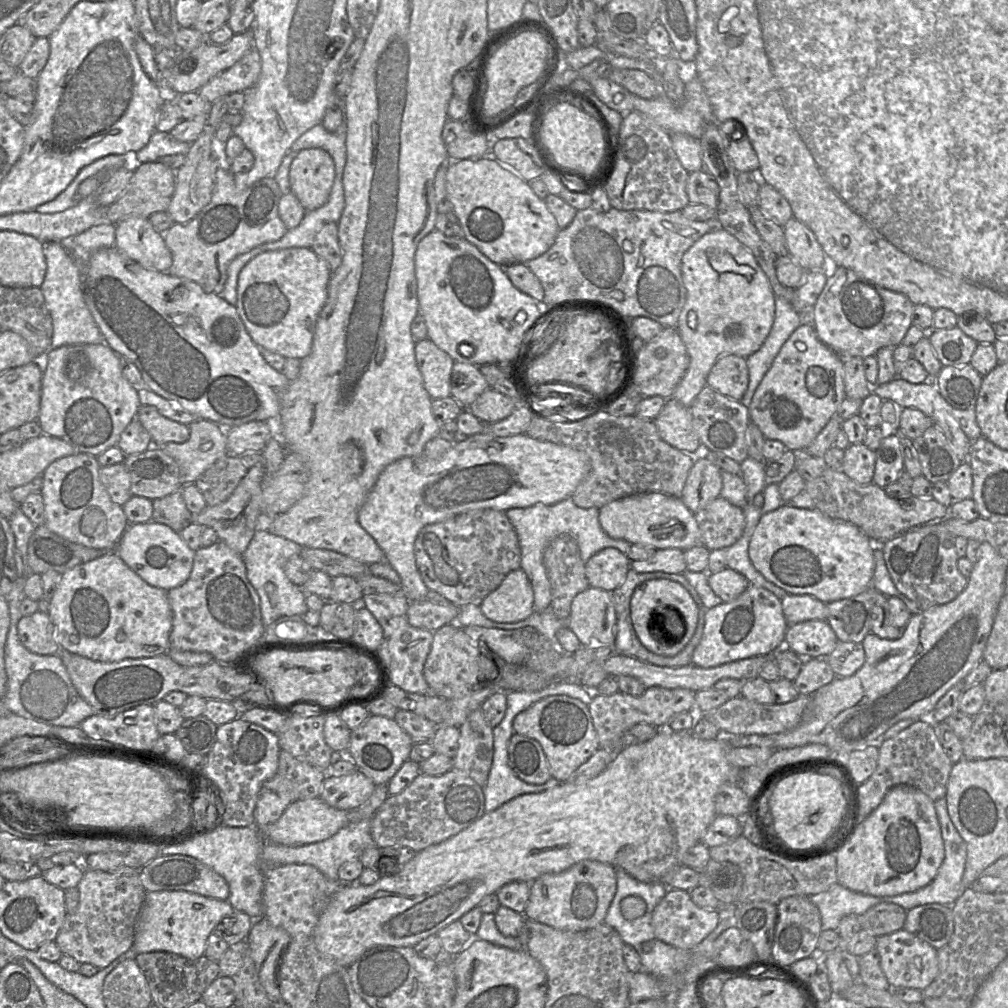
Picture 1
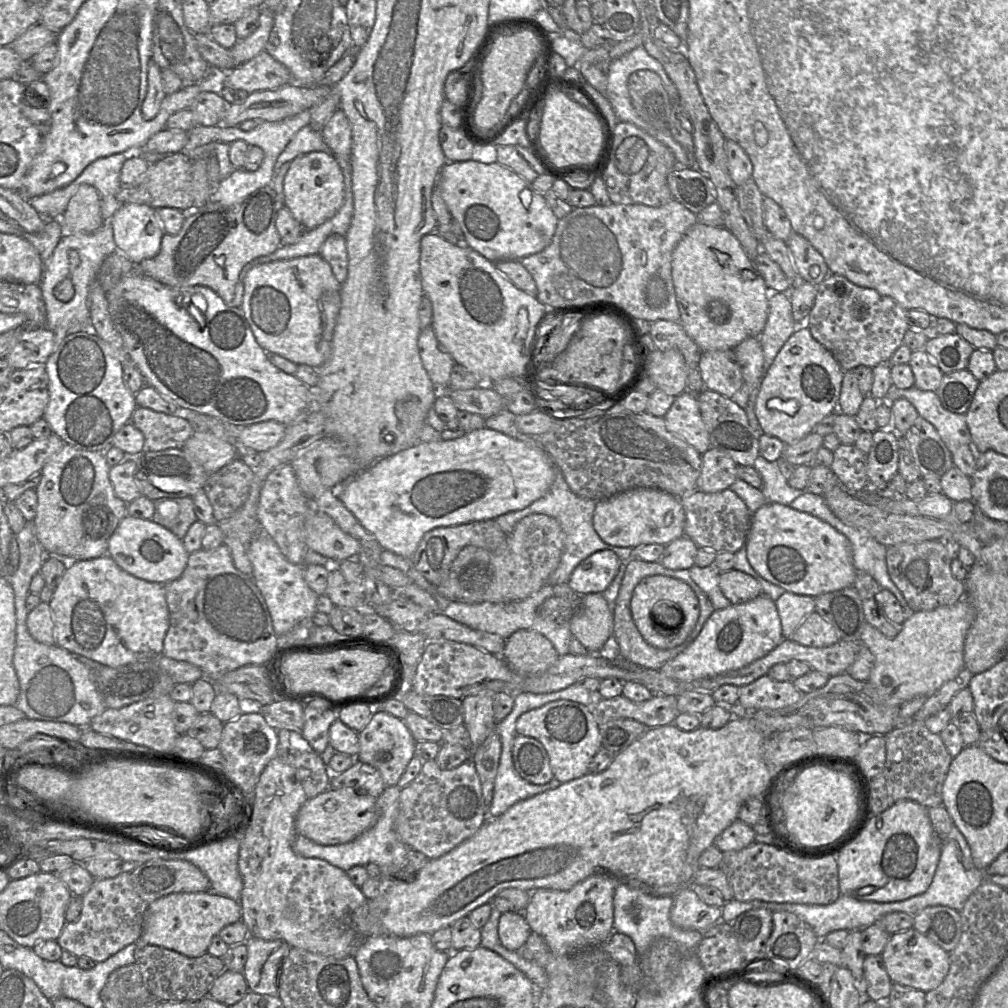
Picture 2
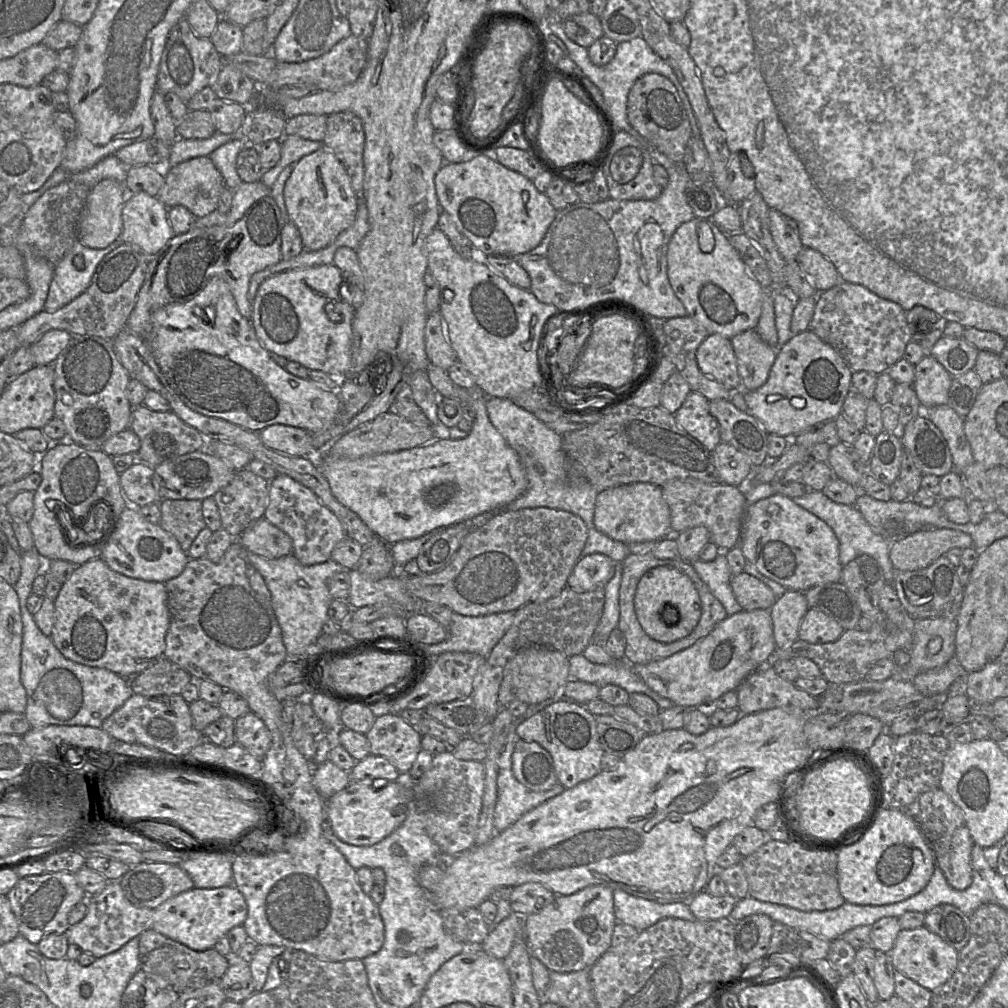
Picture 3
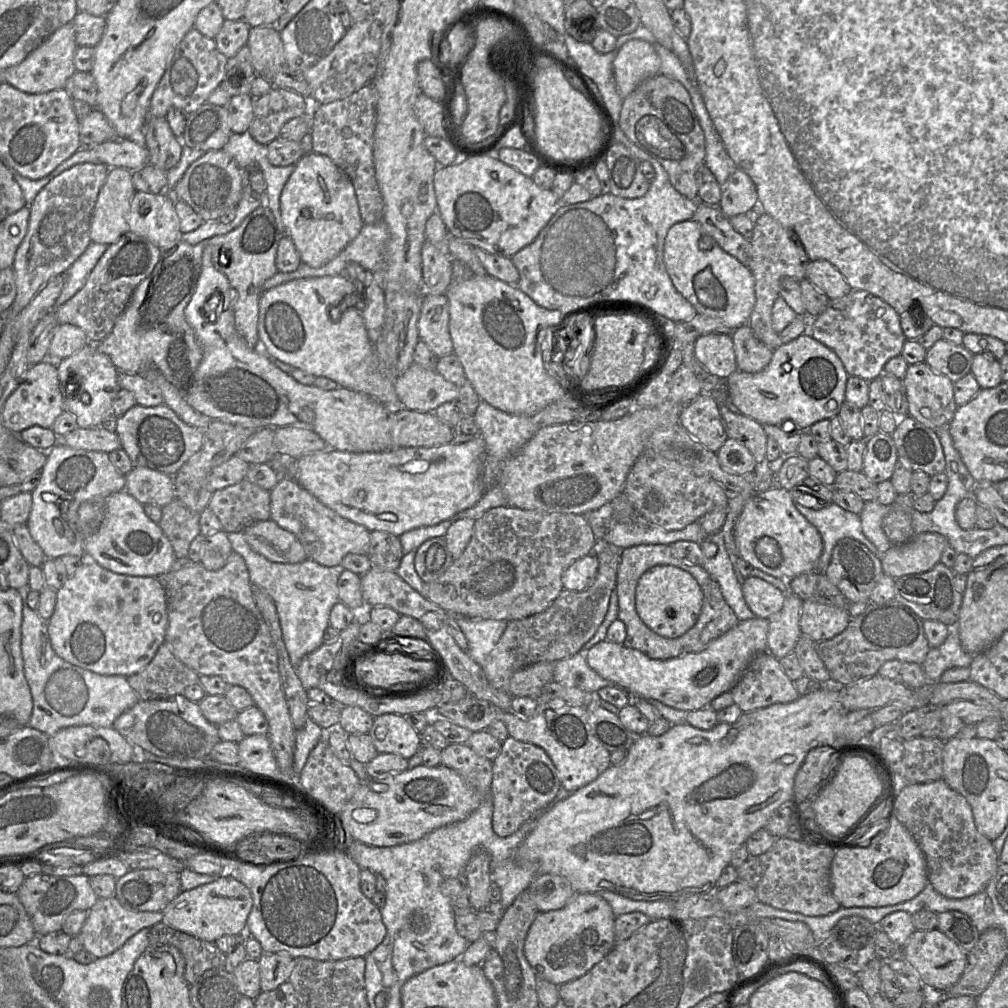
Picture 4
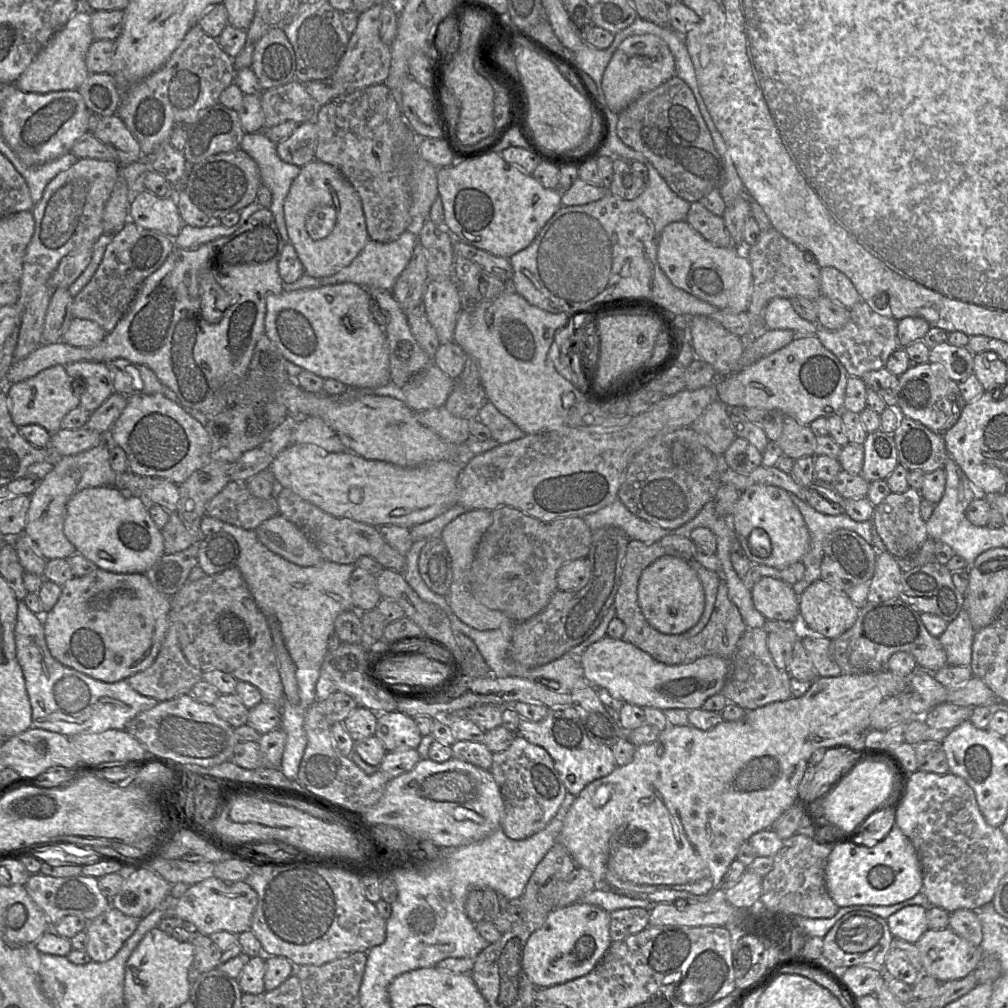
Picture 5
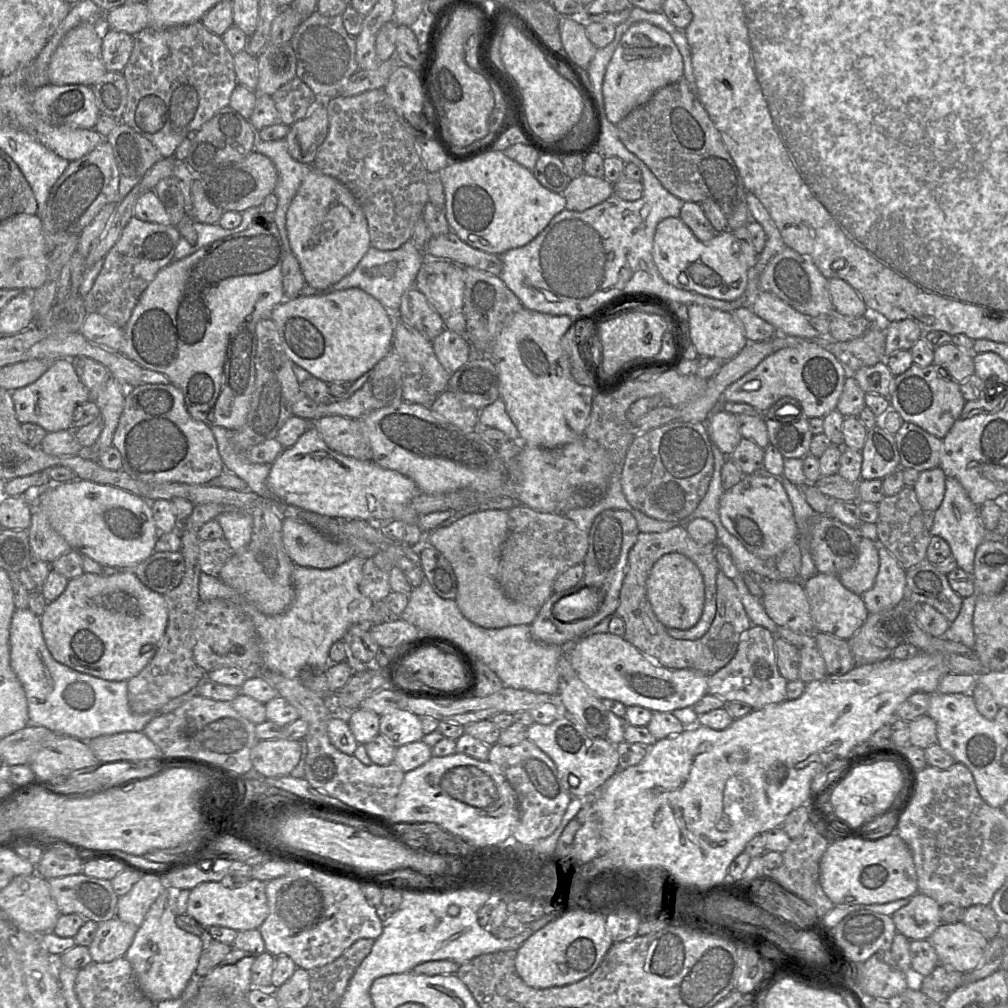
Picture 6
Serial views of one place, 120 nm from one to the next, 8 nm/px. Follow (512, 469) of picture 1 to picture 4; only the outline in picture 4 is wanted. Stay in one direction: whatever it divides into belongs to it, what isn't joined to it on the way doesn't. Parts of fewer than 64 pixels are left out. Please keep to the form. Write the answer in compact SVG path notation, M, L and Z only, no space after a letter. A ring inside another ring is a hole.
M413 363L394 381L400 407L412 411L434 412L440 405L457 401L459 387L445 380L436 370ZM481 435L470 441L425 448L394 448L382 452L344 452L330 450L304 455L294 461L289 477L337 514L369 531L385 531L395 536L415 528L432 526L473 507L483 496L480 461L485 454Z

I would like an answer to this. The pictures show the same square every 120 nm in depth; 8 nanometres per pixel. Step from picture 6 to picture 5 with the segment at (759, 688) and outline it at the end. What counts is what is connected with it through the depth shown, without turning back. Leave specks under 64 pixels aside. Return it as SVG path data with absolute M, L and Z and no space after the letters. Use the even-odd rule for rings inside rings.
M747 628L729 660L729 671L720 693L746 711L791 697L790 675L777 668L767 645L768 633L762 628Z

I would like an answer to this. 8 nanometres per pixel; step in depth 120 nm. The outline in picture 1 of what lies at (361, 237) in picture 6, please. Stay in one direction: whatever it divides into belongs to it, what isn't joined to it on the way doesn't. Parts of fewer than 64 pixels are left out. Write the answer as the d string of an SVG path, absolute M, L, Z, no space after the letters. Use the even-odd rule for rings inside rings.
M322 148L302 149L290 166L290 191L306 211L323 206L329 199L335 179L335 163Z

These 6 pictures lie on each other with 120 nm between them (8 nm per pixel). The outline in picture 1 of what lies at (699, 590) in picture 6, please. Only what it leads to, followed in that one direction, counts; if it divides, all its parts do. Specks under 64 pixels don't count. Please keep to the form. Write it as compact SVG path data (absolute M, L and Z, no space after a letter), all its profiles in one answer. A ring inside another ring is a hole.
M667 579L648 580L639 585L631 598L631 619L640 642L649 651L662 655L678 654L693 637L699 607L685 587Z

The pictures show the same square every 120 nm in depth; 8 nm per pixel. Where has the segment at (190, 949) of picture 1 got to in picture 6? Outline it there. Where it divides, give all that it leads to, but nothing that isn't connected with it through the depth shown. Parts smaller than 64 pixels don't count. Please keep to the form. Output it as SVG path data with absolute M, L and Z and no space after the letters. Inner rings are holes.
M250 879L239 887L229 887L221 882L203 882L190 890L186 914L208 929L222 926L238 931L258 929L269 915L266 882Z

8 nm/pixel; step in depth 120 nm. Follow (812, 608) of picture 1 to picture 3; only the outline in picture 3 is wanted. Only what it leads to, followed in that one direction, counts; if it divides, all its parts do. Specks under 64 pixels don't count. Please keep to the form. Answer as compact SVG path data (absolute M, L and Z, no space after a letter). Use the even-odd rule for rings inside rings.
M786 590L770 608L777 648L790 646L798 638L801 620L809 609L804 592Z

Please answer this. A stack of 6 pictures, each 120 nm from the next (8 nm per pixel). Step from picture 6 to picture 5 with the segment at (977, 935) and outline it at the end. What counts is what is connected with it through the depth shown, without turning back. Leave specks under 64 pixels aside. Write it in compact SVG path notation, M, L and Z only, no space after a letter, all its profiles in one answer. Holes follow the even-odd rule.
M950 928L928 929L915 945L921 956L921 975L931 976L941 983L971 974L983 956L980 946L973 945Z

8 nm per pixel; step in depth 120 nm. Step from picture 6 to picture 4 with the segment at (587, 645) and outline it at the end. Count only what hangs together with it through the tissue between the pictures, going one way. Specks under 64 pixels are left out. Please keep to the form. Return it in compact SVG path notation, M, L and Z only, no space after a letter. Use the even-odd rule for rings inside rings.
M755 616L739 621L704 650L667 660L654 660L639 650L606 640L591 647L585 659L597 674L633 698L654 699L688 712L708 707L714 698L731 691L750 662L758 654L768 652L768 629L768 619Z

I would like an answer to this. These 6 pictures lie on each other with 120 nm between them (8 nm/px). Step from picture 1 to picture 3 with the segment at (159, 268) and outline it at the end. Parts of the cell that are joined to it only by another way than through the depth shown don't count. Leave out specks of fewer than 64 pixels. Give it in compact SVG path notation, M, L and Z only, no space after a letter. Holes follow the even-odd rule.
M146 193L128 194L122 209L122 242L138 247L147 256L154 256L173 235L168 208L162 202Z

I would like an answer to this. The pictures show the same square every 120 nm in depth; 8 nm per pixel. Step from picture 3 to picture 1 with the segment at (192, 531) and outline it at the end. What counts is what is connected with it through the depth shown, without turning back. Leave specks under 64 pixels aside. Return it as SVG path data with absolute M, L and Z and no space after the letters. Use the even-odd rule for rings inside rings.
M181 491L153 500L152 521L167 525L177 533L192 523L191 517Z

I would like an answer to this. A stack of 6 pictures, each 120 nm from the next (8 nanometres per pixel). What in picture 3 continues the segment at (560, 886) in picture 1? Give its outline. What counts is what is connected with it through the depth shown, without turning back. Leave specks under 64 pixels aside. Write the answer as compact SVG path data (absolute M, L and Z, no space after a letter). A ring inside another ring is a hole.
M590 885L571 895L555 895L555 899L541 910L524 917L524 934L530 956L537 958L549 971L559 973L575 972L590 967L612 946L612 934L616 925L614 915L613 890L604 885Z

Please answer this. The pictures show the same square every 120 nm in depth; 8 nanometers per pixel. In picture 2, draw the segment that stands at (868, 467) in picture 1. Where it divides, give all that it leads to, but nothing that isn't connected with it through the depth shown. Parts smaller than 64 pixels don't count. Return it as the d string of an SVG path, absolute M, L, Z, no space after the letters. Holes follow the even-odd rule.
M841 444L833 452L830 468L849 494L855 495L856 492L871 487L868 479L868 456L855 445Z

